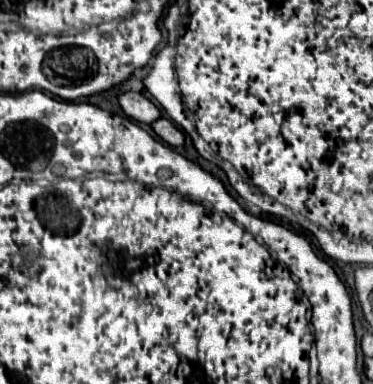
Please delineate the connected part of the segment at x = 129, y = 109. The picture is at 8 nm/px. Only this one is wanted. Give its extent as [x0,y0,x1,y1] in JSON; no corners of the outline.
[118,91,160,123]

